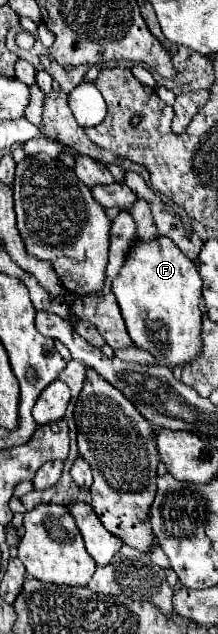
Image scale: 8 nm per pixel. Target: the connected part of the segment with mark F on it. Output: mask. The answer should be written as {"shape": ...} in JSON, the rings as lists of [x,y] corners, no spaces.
{"shape":[[[165,236],[135,240],[125,264],[113,280],[127,332],[137,348],[149,350],[161,366],[191,362],[201,350],[201,276],[197,266],[185,258]]]}

